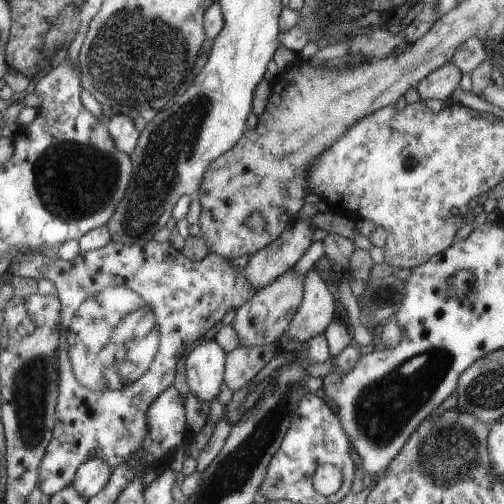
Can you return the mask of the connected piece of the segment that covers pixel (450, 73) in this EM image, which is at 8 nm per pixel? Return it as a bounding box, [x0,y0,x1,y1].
[415,62,461,101]

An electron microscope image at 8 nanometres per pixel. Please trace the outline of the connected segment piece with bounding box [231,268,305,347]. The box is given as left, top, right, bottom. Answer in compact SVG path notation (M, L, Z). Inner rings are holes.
M292 268L285 269L281 276L273 279L267 286L258 291L255 290L249 300L235 309L231 326L237 333L239 345L246 347L268 345L282 336L287 323L291 320L301 302L304 276L296 274Z

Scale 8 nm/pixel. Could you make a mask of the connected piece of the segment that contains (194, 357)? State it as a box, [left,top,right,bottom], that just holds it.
[184,339,225,403]

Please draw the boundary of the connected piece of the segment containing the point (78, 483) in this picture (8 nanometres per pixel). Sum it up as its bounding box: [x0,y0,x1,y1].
[70,457,112,499]

